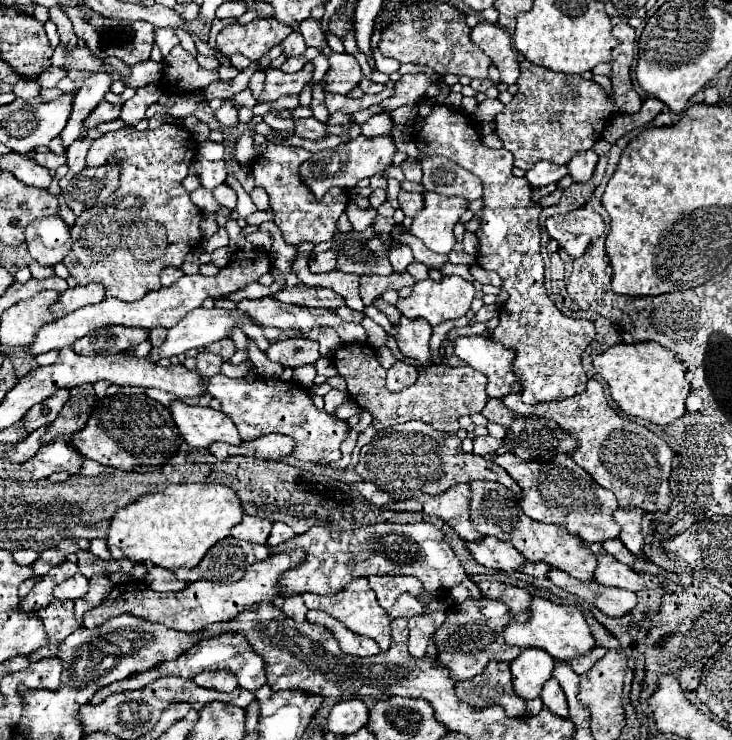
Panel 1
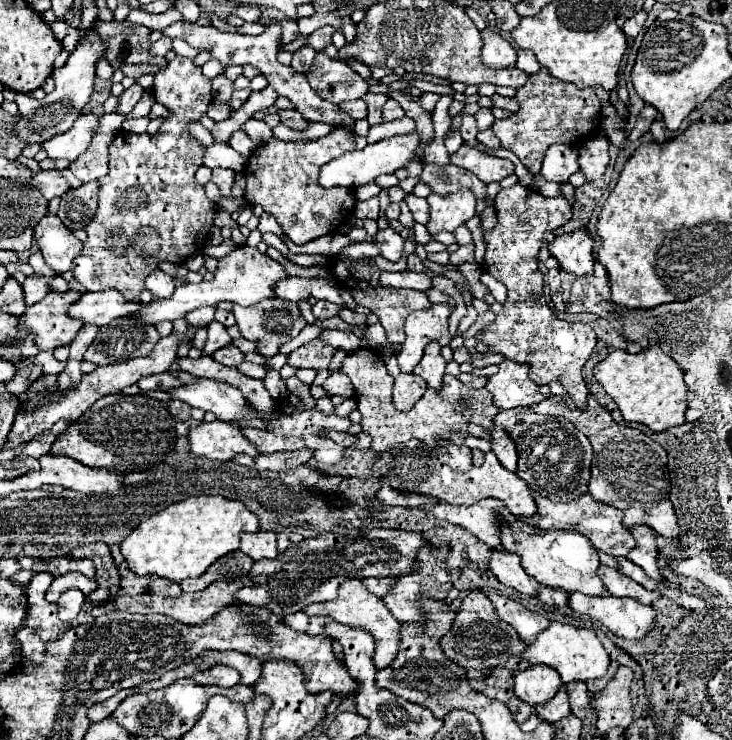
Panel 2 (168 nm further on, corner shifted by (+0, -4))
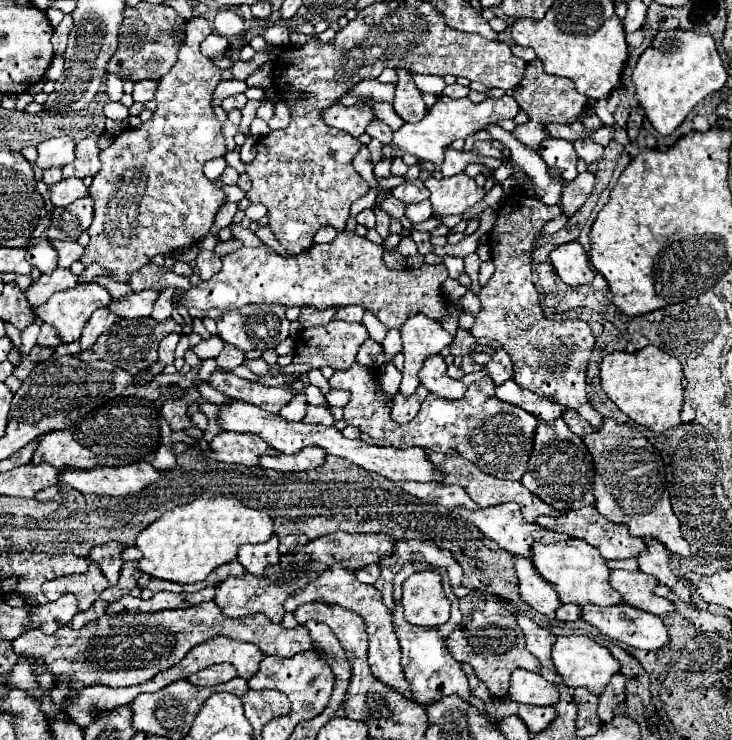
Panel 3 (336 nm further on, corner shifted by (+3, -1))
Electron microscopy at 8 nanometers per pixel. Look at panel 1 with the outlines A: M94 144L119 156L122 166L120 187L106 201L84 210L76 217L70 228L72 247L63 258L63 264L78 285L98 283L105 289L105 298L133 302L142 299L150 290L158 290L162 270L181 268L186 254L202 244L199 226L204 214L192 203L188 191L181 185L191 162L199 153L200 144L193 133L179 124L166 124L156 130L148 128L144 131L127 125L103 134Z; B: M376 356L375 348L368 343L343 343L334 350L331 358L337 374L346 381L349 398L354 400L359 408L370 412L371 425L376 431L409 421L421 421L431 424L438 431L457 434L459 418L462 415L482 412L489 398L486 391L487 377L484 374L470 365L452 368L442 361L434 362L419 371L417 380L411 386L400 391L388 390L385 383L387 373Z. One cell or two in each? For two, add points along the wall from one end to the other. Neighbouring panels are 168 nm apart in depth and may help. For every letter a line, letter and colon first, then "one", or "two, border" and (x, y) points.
A: one
B: one

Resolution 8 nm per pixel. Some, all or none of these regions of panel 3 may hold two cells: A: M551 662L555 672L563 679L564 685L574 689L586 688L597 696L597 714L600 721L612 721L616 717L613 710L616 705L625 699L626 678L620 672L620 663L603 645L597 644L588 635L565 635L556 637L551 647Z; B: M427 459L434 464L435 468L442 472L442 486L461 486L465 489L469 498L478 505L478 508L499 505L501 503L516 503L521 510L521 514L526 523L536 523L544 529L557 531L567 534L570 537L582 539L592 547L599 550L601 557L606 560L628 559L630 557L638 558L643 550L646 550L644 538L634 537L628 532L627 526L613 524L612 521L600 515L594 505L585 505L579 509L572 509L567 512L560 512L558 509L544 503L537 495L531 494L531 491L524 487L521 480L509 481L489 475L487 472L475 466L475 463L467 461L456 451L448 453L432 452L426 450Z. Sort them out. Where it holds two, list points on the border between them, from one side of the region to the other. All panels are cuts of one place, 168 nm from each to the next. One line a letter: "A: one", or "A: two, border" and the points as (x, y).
A: two, border (619, 672), (616, 672), (609, 679), (597, 696)
B: two, border (562, 513), (539, 516), (535, 520), (536, 522)

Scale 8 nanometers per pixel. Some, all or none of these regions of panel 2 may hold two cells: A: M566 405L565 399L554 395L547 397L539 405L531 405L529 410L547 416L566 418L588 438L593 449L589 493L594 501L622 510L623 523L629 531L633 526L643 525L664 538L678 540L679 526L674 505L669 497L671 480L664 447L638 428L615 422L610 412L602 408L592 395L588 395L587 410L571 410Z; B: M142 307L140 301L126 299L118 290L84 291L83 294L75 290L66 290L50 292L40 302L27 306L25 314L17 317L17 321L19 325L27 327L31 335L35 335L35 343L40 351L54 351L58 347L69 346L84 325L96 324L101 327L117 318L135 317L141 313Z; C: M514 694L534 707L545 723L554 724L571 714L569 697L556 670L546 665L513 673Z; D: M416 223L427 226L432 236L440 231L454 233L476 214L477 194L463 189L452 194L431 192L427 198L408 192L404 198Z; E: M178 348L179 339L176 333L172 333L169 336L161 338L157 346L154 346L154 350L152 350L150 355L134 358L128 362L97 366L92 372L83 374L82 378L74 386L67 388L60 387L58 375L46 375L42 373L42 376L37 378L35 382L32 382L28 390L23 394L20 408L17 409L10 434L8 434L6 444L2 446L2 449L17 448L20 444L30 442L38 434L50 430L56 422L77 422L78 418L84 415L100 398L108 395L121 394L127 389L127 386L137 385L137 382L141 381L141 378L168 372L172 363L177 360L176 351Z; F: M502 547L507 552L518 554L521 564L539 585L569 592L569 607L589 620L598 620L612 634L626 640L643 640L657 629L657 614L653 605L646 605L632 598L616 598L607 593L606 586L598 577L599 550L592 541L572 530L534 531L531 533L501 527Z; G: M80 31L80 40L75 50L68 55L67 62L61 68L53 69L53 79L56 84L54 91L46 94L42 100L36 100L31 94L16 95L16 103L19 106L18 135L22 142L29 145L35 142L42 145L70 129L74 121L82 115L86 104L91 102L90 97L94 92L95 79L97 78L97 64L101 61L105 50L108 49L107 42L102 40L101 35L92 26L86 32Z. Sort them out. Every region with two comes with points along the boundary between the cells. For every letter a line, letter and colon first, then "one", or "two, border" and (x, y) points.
A: one
B: two, border (82, 294), (68, 309), (68, 312), (84, 324)
C: two, border (563, 687), (553, 697), (534, 708)
D: two, border (426, 198), (425, 200), (429, 205), (427, 225)
E: one
F: two, border (569, 593), (580, 592), (594, 596), (608, 594)
G: one

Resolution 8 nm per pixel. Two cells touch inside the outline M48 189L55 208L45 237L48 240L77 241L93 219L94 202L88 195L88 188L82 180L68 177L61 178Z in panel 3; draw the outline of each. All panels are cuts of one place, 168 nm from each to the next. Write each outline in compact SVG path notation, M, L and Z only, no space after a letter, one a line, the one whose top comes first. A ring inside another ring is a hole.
M76 177L61 178L59 182L51 184L48 189L49 199L54 206L67 206L88 195L85 183Z
M90 195L77 199L67 206L55 206L45 234L48 240L77 241L87 231L94 214L94 202Z

